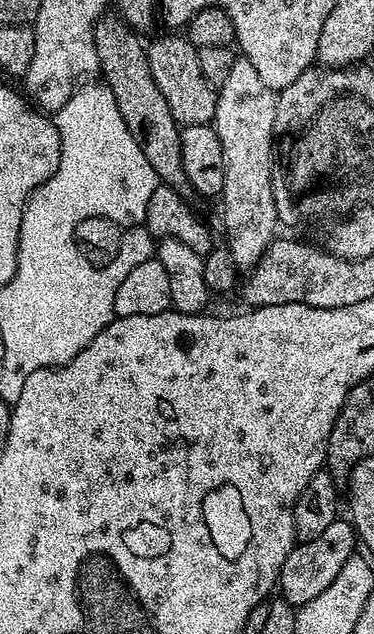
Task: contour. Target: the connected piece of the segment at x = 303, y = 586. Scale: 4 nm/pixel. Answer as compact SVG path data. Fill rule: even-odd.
M349 520L333 521L316 539L295 544L294 550L284 559L284 567L278 576L277 588L280 590L281 600L289 605L300 607L304 603L312 603L336 575L340 575L340 567L348 563L348 559L355 556L356 534L354 526ZM282 589L282 593L281 593Z

